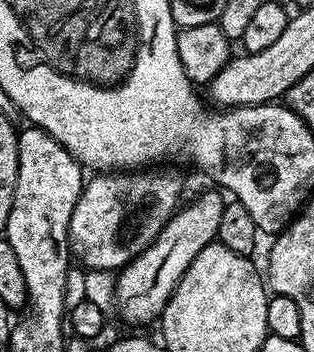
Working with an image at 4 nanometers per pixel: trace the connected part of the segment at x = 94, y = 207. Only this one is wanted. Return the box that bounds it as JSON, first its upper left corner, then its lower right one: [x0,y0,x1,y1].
[69,169,184,272]

